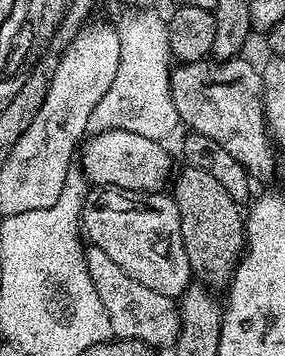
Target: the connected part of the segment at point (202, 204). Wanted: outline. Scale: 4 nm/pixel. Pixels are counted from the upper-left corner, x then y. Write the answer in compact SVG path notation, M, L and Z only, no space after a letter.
M189 166L183 167L183 169L179 176L177 173L173 177L172 195L178 204L180 234L184 242L184 250L190 259L193 275L201 283L214 290L225 289L234 275L234 266L238 263L246 247L246 221L243 209L234 201L232 194L228 194L228 190L224 190L224 186L220 186L220 182L216 182L216 178L212 174L208 174L208 170Z

